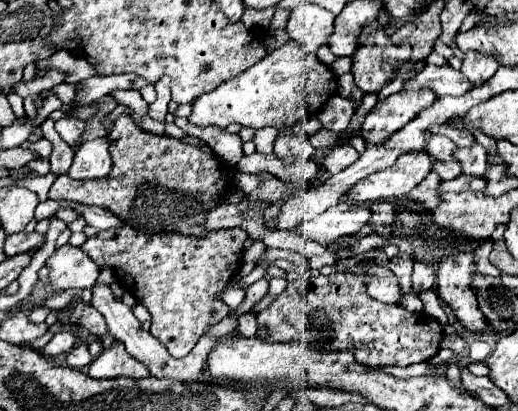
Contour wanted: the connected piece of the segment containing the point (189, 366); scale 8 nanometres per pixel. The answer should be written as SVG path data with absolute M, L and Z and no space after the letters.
M95 284L95 286L93 286L91 306L97 308L97 310L105 316L111 334L113 334L119 342L125 344L127 352L129 352L135 360L143 362L143 364L149 368L151 376L157 376L157 378L167 378L167 380L177 380L177 382L185 382L185 384L195 384L195 382L199 380L199 374L201 374L201 368L203 368L203 364L205 364L205 358L207 358L209 350L223 340L223 336L219 336L219 338L201 336L201 340L195 344L195 348L193 348L185 358L179 358L179 360L177 360L177 358L173 358L173 356L165 350L165 346L161 346L161 342L157 342L157 338L153 338L149 332L145 332L145 330L141 328L141 322L133 316L133 312L131 312L129 306L125 306L123 302L117 302L117 300L115 300L115 296L113 296L113 292L111 292L111 288L109 288L107 284Z

